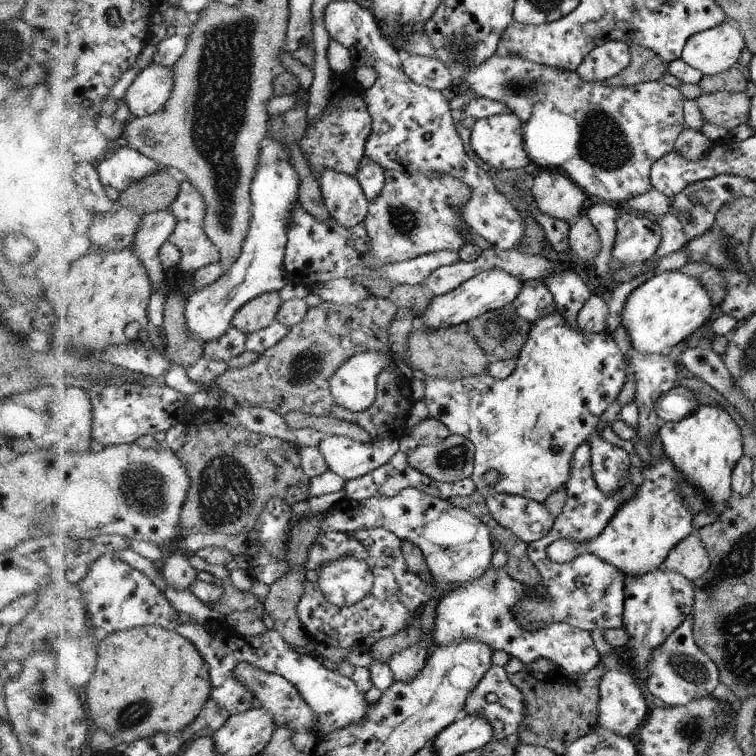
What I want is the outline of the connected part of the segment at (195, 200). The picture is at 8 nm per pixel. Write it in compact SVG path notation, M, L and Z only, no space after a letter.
M190 180L182 184L182 192L176 198L172 208L178 218L178 226L170 238L182 250L181 267L186 274L196 274L198 270L222 262L223 255L219 246L208 236L205 222L208 216L208 200L204 198L203 191L196 187Z

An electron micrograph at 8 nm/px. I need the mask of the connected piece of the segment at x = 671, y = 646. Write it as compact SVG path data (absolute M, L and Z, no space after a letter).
M688 617L674 633L668 637L658 650L655 650L655 658L651 662L652 676L648 678L646 685L650 694L662 700L666 706L686 706L694 698L706 698L718 684L719 667L715 661L695 642L694 618Z

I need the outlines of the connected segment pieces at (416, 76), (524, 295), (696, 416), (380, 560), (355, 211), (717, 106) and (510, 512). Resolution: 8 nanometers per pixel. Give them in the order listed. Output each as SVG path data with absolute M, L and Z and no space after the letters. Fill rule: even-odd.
M403 56L402 70L416 84L440 92L450 86L453 78L452 73L442 62L425 56Z
M541 280L523 282L522 292L511 302L511 306L522 320L527 320L529 323L557 311L552 292Z
M699 404L690 416L676 422L665 422L659 430L658 442L664 447L665 456L679 467L683 478L702 492L702 500L708 502L707 512L719 514L719 510L731 500L731 477L744 454L742 432L736 420L722 408Z
M375 528L372 530L356 530L352 534L348 532L324 532L318 533L318 538L314 544L308 548L308 558L304 565L305 581L304 581L304 598L299 604L299 615L304 624L305 631L312 638L316 644L321 643L324 646L329 646L333 649L340 648L343 653L350 650L358 650L359 652L370 653L371 648L375 642L386 636L394 636L400 631L405 630L412 625L412 618L416 612L417 607L423 608L432 599L436 599L439 603L446 594L450 594L452 590L456 590L457 584L448 584L448 582L424 582L416 574L412 574L406 566L404 560L403 546L400 538L392 531L384 530L384 528ZM350 556L359 558L371 566L371 570L375 573L375 584L371 593L368 594L360 602L352 604L352 606L336 606L330 602L319 584L318 574L321 572L323 566L328 562L338 560L338 557Z
M328 168L322 172L319 186L329 216L340 227L354 228L364 222L370 202L355 176Z
M716 90L703 93L695 101L708 124L716 124L726 130L746 124L751 116L751 98L746 93Z
M492 494L485 502L491 518L510 530L522 542L544 538L554 528L555 519L545 504L509 494Z

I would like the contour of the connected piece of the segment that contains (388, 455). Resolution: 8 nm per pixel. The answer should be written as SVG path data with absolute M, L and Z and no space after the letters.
M328 436L318 444L330 471L345 481L363 477L386 464L399 452L399 438L358 442L345 436Z

